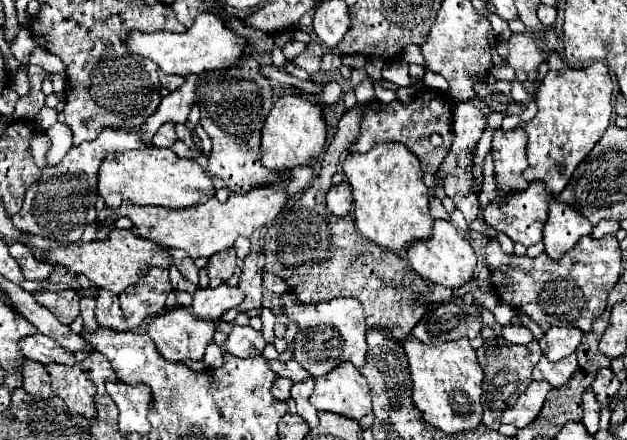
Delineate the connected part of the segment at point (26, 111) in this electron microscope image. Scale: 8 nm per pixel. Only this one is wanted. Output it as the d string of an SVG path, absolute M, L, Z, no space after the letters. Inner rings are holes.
M42 75L30 77L30 95L22 97L16 105L16 119L30 121L36 117L36 113L44 107L44 93L42 93Z

